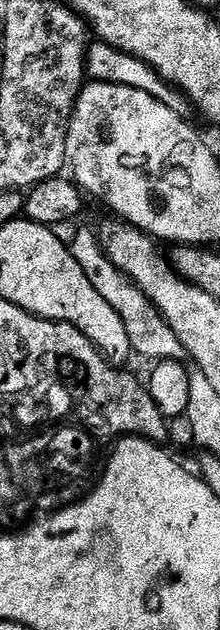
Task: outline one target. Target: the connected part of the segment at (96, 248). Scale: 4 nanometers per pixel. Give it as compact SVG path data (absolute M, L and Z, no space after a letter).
M76 219L63 221L53 226L52 230L55 238L59 238L59 242L71 246L75 262L79 262L79 266L83 266L83 274L87 274L91 286L95 286L95 290L99 290L100 296L107 301L107 306L111 306L111 310L115 310L115 314L119 314L119 318L123 318L123 326L127 330L127 338L131 338L134 353L138 357L140 355L146 356L149 362L159 360L184 361L187 356L185 348L179 342L175 330L171 330L171 326L153 307L147 294L143 294L143 290L139 290L136 282L122 274L111 262L111 258L107 258L100 235L94 229L92 232L89 228L81 228L77 232L77 225Z

